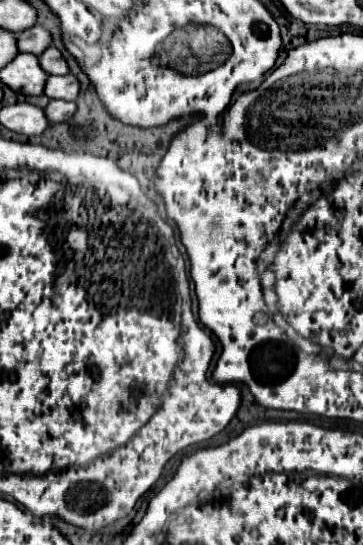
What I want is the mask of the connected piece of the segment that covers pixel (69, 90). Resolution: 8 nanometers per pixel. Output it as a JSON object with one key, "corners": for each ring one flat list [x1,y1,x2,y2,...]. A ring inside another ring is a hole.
{"corners":[[52,75,48,77,48,85,44,87,44,95,48,99,64,99,64,101,74,101,78,97,80,91,80,83,76,77,72,75]]}

